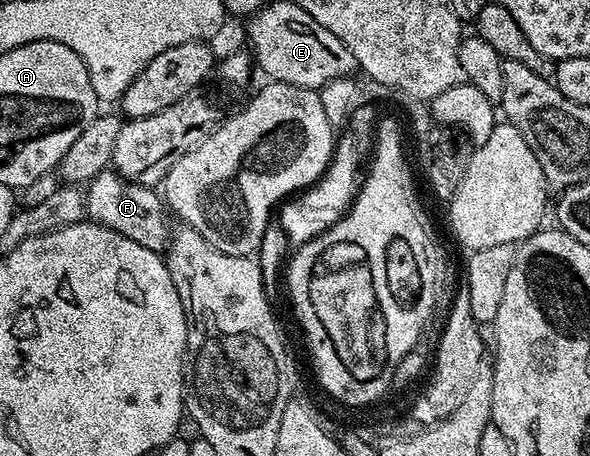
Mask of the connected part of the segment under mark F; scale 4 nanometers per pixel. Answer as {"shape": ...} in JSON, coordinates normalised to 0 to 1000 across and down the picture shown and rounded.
{"shape":[[[195,371],[166,379],[163,390],[147,404],[142,461],[154,487],[193,511],[207,511],[207,520],[220,520],[220,529],[234,529],[234,537],[247,546],[271,555],[285,539],[288,471],[276,434],[259,412],[242,410],[237,401],[222,401],[219,393],[207,390]]]}

